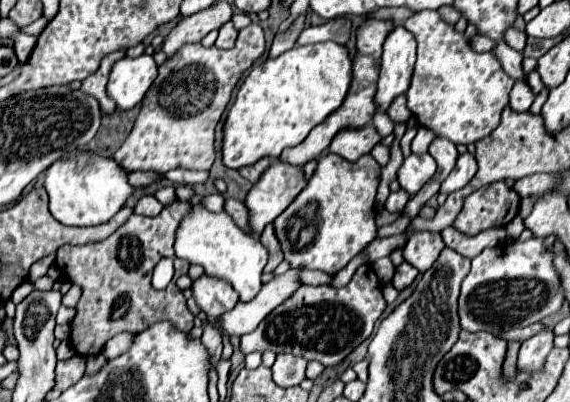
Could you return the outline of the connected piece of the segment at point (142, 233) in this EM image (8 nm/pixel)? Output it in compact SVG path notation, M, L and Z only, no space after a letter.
M173 202L153 218L133 214L119 230L101 242L83 246L65 244L61 250L57 250L59 270L71 284L81 286L83 290L71 322L71 344L75 352L95 356L109 338L121 332L137 334L161 318L173 320L179 330L193 328L193 314L187 310L183 294L175 286L175 280L187 274L189 264L175 262L175 276L165 290L155 290L151 286L155 264L161 258L173 258L173 230L177 230L177 222L181 222L187 212L187 202Z

